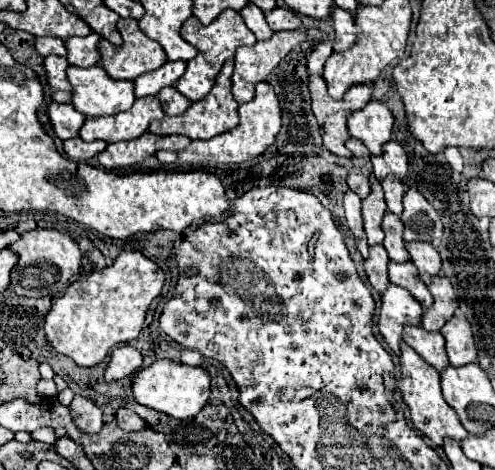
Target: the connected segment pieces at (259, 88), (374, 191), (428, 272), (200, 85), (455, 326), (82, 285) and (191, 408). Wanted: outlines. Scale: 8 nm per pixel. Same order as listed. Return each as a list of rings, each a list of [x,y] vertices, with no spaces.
[[[259,82],[255,86],[255,98],[247,104],[239,106],[239,116],[241,122],[237,128],[219,134],[211,140],[193,140],[191,146],[187,150],[181,152],[171,152],[171,150],[159,150],[157,158],[159,162],[223,162],[223,164],[239,164],[239,162],[247,162],[257,158],[259,154],[263,154],[273,142],[275,136],[279,134],[281,128],[281,112],[279,112],[279,98],[275,96],[271,84],[267,82]]]
[[[375,176],[371,180],[371,194],[363,200],[363,220],[365,220],[365,232],[369,244],[381,244],[383,242],[383,228],[381,220],[387,214],[385,198],[383,198],[383,188]]]
[[[407,242],[407,252],[419,270],[419,278],[429,286],[431,280],[441,272],[439,252],[429,242]]]
[[[225,10],[219,14],[219,18],[215,18],[209,26],[203,26],[195,16],[191,16],[189,20],[185,20],[181,27],[181,35],[189,44],[193,44],[195,48],[199,48],[199,56],[187,62],[187,70],[185,74],[177,80],[177,90],[187,96],[191,102],[203,100],[207,96],[207,92],[213,88],[215,84],[215,76],[219,74],[219,68],[223,68],[225,60],[233,58],[239,46],[253,46],[255,34],[243,24],[243,18],[239,16],[239,12],[235,10]]]
[[[459,314],[453,316],[443,326],[441,334],[447,342],[445,348],[447,348],[447,356],[449,356],[449,362],[453,368],[477,362],[477,348],[473,342],[473,332],[463,316],[459,316]]]
[[[139,250],[121,252],[117,256],[117,260],[113,262],[113,266],[107,266],[99,272],[93,272],[93,274],[85,276],[83,280],[73,282],[67,288],[67,292],[53,304],[53,308],[45,316],[47,340],[51,342],[51,346],[59,354],[65,354],[65,356],[73,358],[79,366],[95,366],[101,360],[105,360],[105,356],[117,344],[129,342],[129,340],[139,336],[139,332],[143,328],[143,322],[145,322],[147,308],[153,302],[153,298],[157,298],[161,294],[163,284],[165,284],[165,272],[155,262],[151,262],[143,252],[139,252]]]
[[[157,360],[149,368],[143,368],[133,378],[135,400],[143,406],[169,414],[173,418],[191,418],[195,416],[211,396],[211,376],[205,368],[185,366],[177,360]]]

